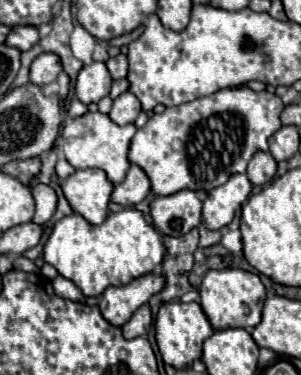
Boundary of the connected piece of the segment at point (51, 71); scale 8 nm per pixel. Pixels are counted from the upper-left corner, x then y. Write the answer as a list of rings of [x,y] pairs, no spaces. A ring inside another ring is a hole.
[[[44,52],[30,66],[30,82],[38,84],[38,86],[46,86],[46,84],[54,82],[60,72],[62,72],[62,62],[58,60],[58,56]]]

